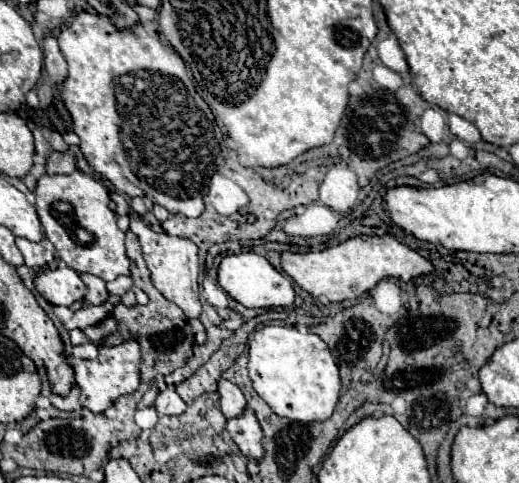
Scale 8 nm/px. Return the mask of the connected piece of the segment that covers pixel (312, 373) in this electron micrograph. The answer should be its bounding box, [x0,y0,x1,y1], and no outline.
[249,326,341,422]

